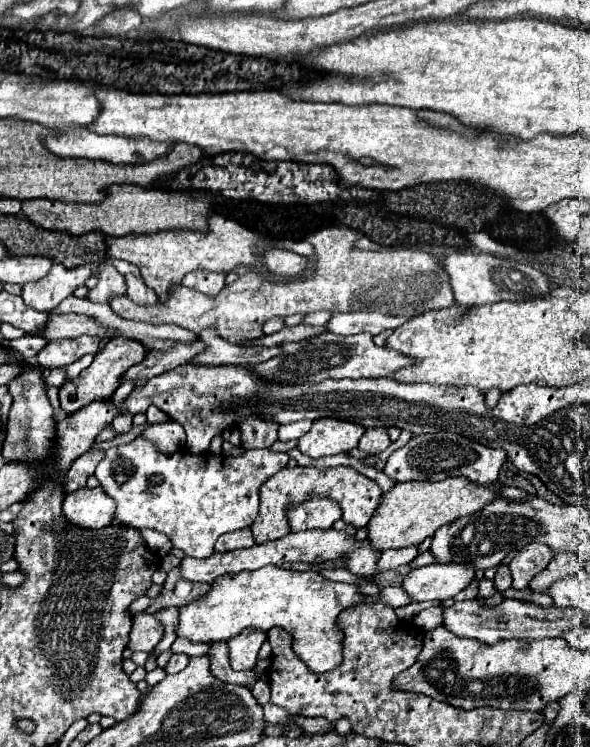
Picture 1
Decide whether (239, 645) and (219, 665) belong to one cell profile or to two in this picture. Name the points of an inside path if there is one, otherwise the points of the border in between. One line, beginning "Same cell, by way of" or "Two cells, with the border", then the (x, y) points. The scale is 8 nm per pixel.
Two cells, with the border (227, 642), (228, 658), (231, 667), (237, 671), (248, 671), (254, 669)

